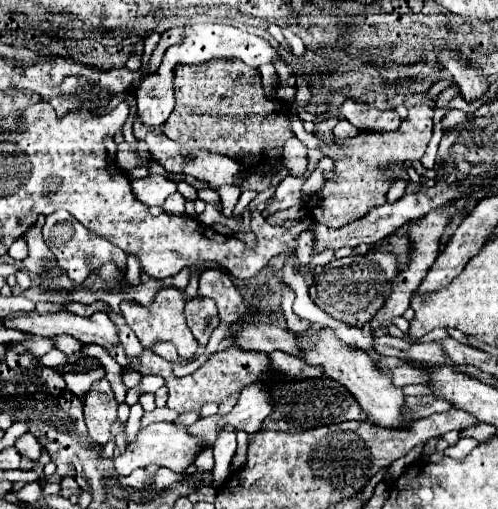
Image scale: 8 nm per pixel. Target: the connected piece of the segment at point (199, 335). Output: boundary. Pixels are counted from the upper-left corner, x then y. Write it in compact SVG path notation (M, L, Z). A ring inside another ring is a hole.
M193 297L185 303L185 317L191 333L195 335L197 343L205 345L213 333L213 329L219 325L219 313L217 305L211 297Z

